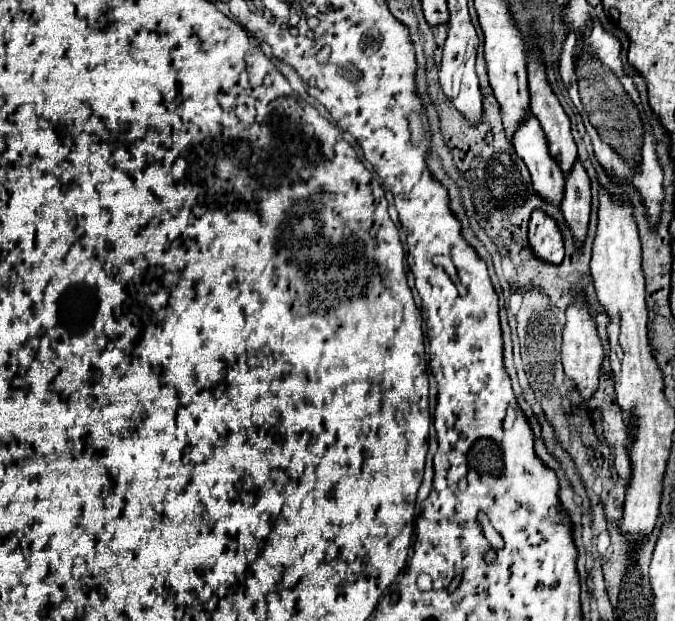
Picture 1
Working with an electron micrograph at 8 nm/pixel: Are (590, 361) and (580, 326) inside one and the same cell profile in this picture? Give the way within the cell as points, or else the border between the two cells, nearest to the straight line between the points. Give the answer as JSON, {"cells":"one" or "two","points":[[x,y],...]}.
{"cells":"one","points":[[587,345]]}

